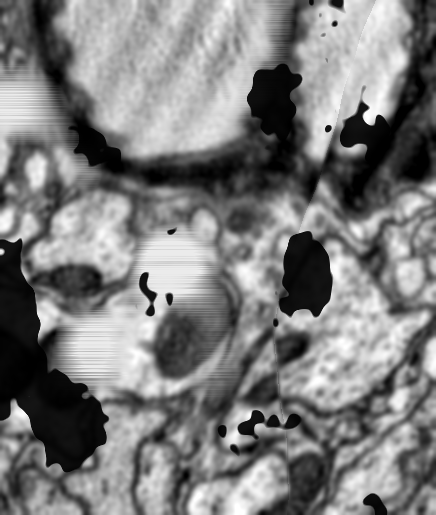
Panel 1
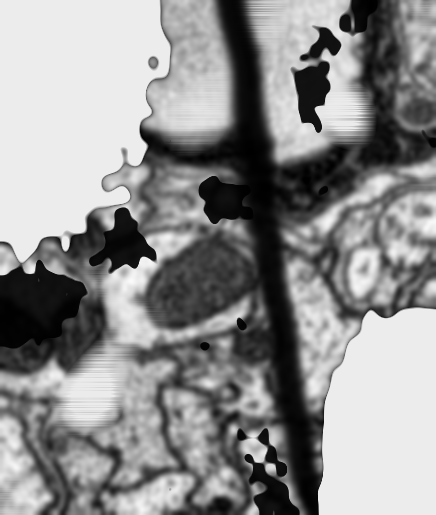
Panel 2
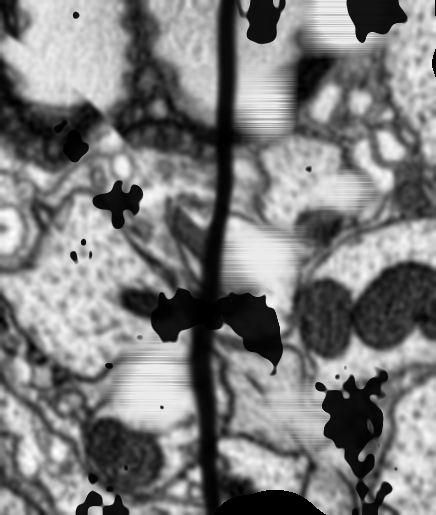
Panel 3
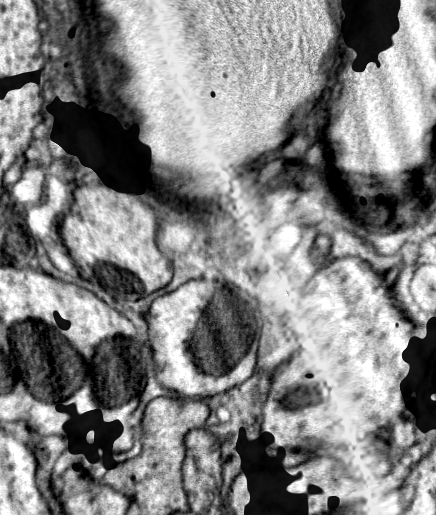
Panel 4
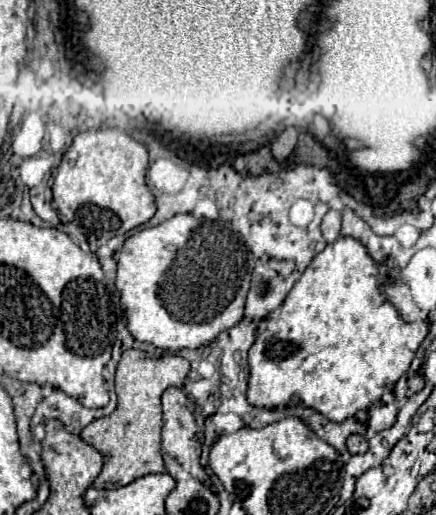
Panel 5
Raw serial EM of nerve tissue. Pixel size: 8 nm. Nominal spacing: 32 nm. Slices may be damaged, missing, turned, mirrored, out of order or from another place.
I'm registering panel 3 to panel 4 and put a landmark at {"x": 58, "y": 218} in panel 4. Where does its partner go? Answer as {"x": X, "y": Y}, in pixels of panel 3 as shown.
{"x": 364, "y": 175}

